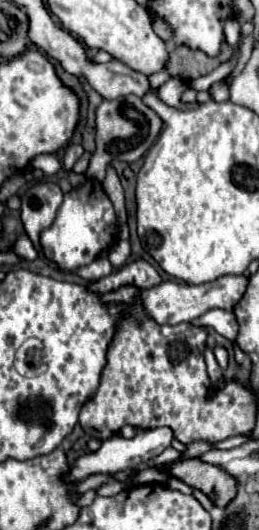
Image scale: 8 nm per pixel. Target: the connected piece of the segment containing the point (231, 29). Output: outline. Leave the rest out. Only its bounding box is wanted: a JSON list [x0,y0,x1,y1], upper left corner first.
[224,17,240,48]

